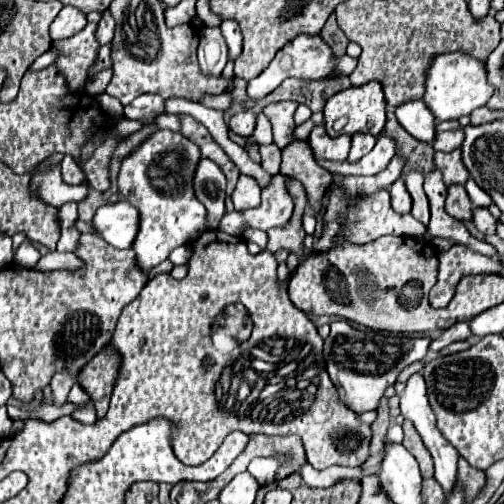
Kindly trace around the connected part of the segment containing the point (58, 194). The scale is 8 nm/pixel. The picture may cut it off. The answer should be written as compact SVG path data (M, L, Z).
M50 164L38 170L30 180L30 192L52 208L66 202L82 202L88 196L88 186L70 186L60 176L60 164Z

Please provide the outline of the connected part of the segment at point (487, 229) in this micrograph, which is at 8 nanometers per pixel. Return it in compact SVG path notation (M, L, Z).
M476 208L472 222L482 234L496 234L498 220L488 212L488 208Z

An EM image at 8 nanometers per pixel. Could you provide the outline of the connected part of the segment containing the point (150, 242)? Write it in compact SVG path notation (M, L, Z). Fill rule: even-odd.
M160 130L150 136L134 154L122 162L118 188L122 200L132 202L140 210L140 232L134 240L138 266L144 272L168 258L172 248L194 242L206 228L206 208L196 200L192 178L200 160L200 150L180 132Z

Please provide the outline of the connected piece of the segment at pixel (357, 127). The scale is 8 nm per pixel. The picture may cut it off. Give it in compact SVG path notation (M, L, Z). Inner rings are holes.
M372 80L362 86L352 86L340 90L332 98L326 100L324 106L324 126L330 136L336 136L332 124L340 116L348 116L348 124L344 126L342 134L356 134L356 132L370 132L372 136L380 136L386 124L386 100L382 92L382 84Z

